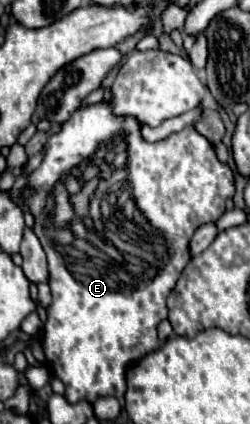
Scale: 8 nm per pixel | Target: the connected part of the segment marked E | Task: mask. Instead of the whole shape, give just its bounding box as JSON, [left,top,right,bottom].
[22,103,233,403]

